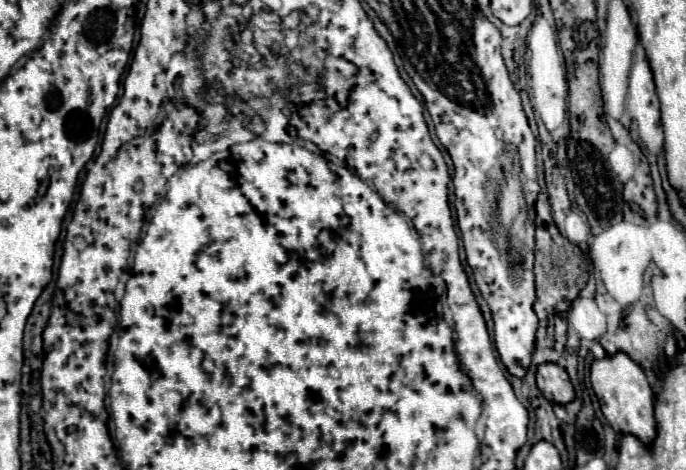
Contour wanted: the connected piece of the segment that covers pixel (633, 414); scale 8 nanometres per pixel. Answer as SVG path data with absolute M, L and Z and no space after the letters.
M614 353L592 363L590 381L600 401L606 421L616 433L634 433L640 441L650 443L654 439L654 391L642 371L642 367L626 353Z

